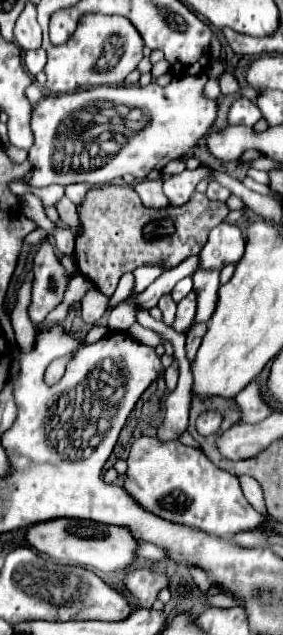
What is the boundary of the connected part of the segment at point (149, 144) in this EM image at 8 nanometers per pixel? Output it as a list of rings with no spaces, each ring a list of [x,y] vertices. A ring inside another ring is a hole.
[[[207,75],[199,77],[175,77],[167,87],[159,87],[157,83],[147,87],[95,87],[83,89],[79,93],[67,95],[49,95],[41,99],[31,117],[31,131],[35,137],[33,147],[29,149],[29,161],[33,165],[33,175],[29,177],[29,187],[47,187],[53,183],[73,185],[87,183],[89,187],[111,183],[125,173],[131,173],[137,179],[145,179],[151,171],[163,169],[169,161],[183,157],[197,141],[207,133],[207,129],[215,123],[219,103],[217,99],[209,99],[203,93],[207,83]],[[101,135],[109,135],[115,143],[113,149],[89,151],[89,145],[97,143]]]

